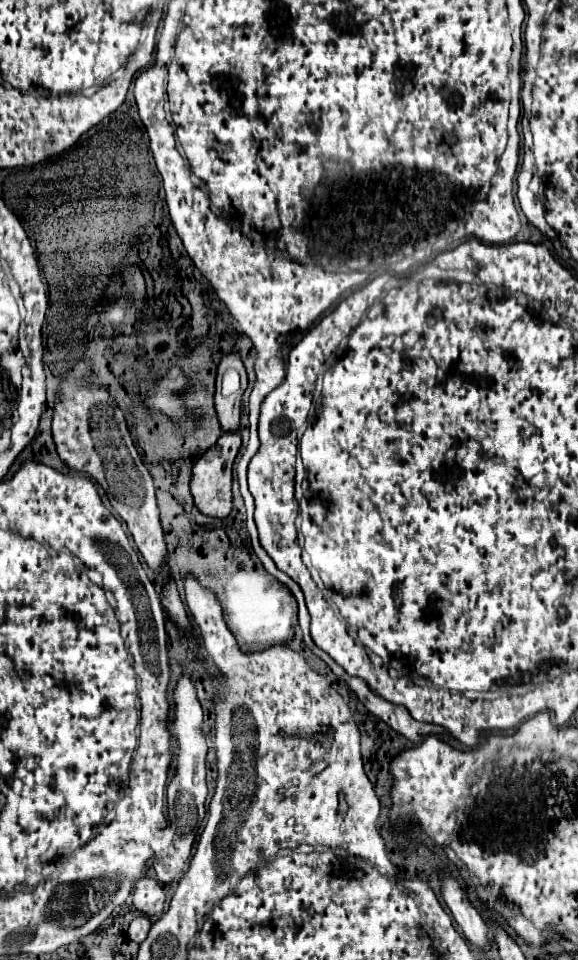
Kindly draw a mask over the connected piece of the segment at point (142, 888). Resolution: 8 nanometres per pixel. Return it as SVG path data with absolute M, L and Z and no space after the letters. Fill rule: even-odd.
M140 877L134 883L134 889L132 889L132 901L134 901L134 907L148 917L162 915L164 891L162 891L162 887L158 885L156 879Z

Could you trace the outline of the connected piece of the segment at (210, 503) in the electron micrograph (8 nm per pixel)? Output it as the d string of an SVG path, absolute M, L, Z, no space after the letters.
M240 431L222 433L222 437L216 441L216 445L210 447L210 449L198 459L196 467L192 469L190 489L192 489L196 507L198 507L204 515L220 517L220 519L222 519L222 517L226 517L226 515L232 511L232 491L230 491L230 485L232 485L232 465L234 465L234 459L236 459L240 447L242 447Z

